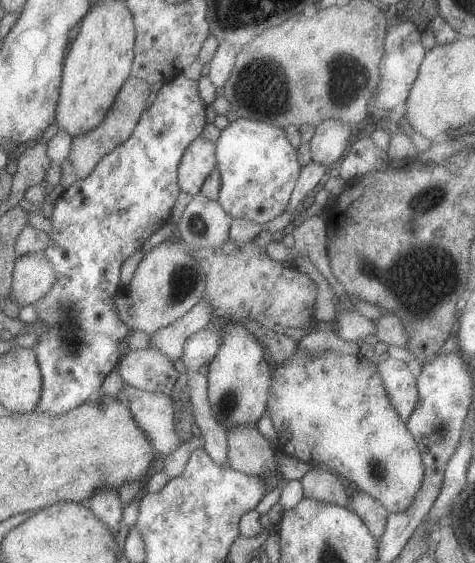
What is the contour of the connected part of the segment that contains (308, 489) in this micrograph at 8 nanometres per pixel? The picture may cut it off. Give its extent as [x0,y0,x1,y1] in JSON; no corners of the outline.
[301,466,348,507]

